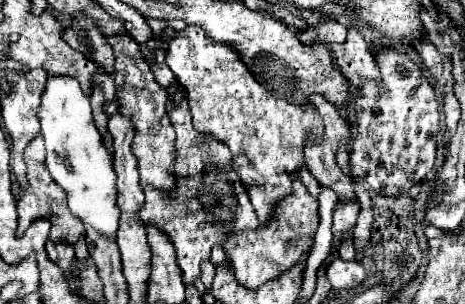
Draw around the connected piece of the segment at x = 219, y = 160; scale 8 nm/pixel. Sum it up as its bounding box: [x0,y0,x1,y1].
[141,100,259,284]

